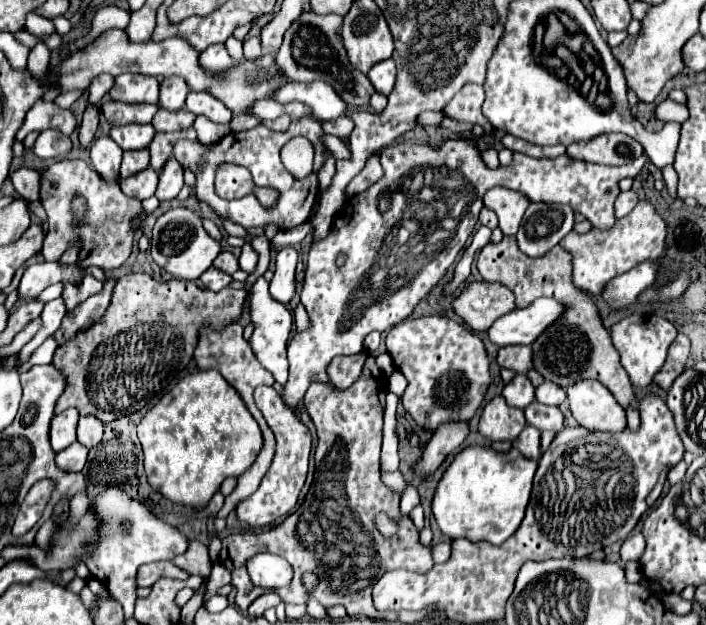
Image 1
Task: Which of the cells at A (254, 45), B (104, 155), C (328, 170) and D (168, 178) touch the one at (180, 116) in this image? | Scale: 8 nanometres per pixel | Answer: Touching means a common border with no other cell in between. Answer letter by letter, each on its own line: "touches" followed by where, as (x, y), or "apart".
A: apart
B: apart
C: apart
D: apart

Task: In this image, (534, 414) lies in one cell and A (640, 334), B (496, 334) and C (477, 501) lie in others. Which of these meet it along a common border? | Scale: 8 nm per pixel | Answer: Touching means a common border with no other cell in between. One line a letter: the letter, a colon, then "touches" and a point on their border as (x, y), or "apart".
A: apart
B: apart
C: apart

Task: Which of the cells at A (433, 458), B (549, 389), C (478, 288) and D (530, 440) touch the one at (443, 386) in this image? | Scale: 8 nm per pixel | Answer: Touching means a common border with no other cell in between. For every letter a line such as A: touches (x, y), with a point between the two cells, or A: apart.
A: touches (449, 421)
B: apart
C: touches (466, 324)
D: apart

